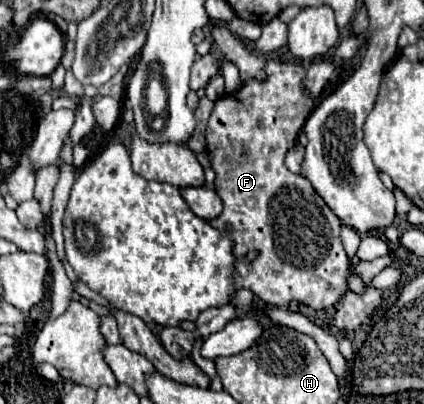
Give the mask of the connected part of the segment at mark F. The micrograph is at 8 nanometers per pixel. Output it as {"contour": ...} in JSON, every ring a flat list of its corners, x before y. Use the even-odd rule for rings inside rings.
{"contour":[[267,60,265,72,267,80,245,82,237,92,221,96,211,112,205,132,207,152,217,174,215,188,225,208,221,216,209,224,235,242,237,288,249,288,257,298,271,306,287,306,295,300,313,310,325,310,335,306,347,292,345,274,349,258,339,236,341,220,313,190,307,178,289,172,285,166,285,154,297,144,297,134,311,114,315,100,301,88,301,80,305,78,303,66],[247,252,257,252,255,260,247,260]]}

